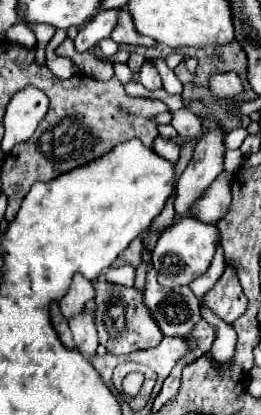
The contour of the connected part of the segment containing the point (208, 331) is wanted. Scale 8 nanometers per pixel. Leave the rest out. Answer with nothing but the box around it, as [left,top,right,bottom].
[182,320,216,364]

